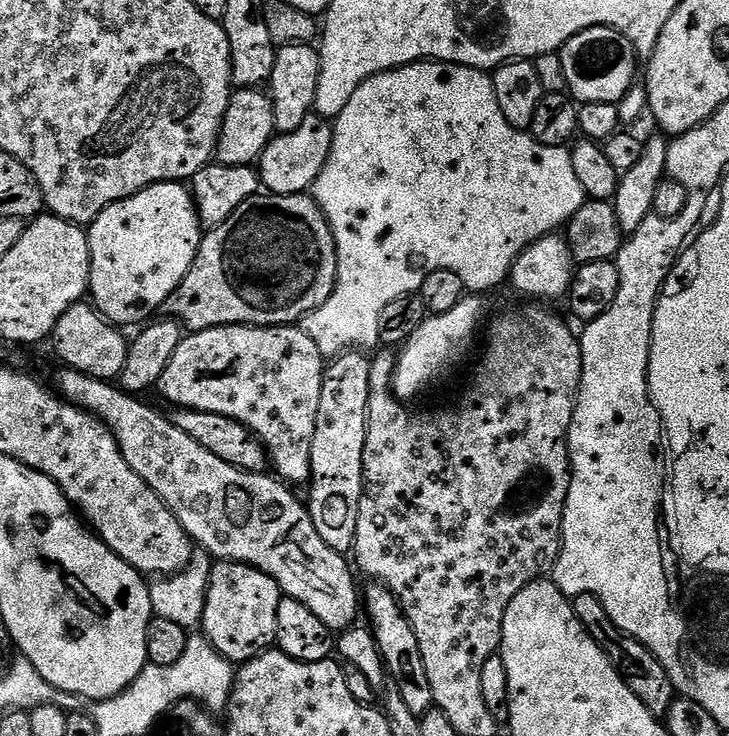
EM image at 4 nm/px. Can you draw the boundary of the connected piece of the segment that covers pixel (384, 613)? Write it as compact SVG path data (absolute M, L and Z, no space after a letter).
M372 582L369 585L369 588L363 589L362 592L362 608L366 616L368 612L369 621L367 620L367 623L370 625L374 638L378 642L378 650L384 659L387 675L398 690L398 694L402 694L402 699L406 701L406 706L410 706L411 712L415 716L425 716L434 705L430 694L430 678L426 678L426 666L422 666L422 650L418 650L418 637L414 635L414 626L410 626L402 606L396 601L395 594L386 585L379 582Z

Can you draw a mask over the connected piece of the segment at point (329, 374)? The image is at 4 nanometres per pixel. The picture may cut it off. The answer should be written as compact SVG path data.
M360 350L343 352L327 365L322 399L318 405L318 426L314 426L314 446L310 446L312 478L306 488L306 507L314 522L314 530L322 534L322 542L341 554L353 551L358 506L364 493L364 447L371 365L371 359Z

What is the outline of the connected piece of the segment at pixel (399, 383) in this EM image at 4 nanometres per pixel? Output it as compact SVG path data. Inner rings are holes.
M465 295L454 310L446 310L446 314L429 315L428 319L414 330L414 334L399 349L396 356L396 369L392 375L392 391L405 402L412 402L427 390L428 384L440 380L468 351L476 340L476 331L480 328L480 315L484 312L484 304L479 295Z

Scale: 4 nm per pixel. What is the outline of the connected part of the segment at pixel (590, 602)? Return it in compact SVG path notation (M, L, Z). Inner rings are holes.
M594 594L575 597L572 600L572 609L578 622L582 622L582 626L591 634L594 642L598 642L598 646L602 646L610 662L614 662L626 686L630 686L630 690L638 694L638 702L642 702L642 706L646 706L646 710L650 710L657 718L667 717L672 701L677 699L678 693L670 682L662 662L658 662L658 658L654 658L654 654L650 654L650 650L646 650L642 642L630 638L625 632L620 632L618 626L610 622L610 614L606 614L606 610L600 605L598 598L594 598Z

